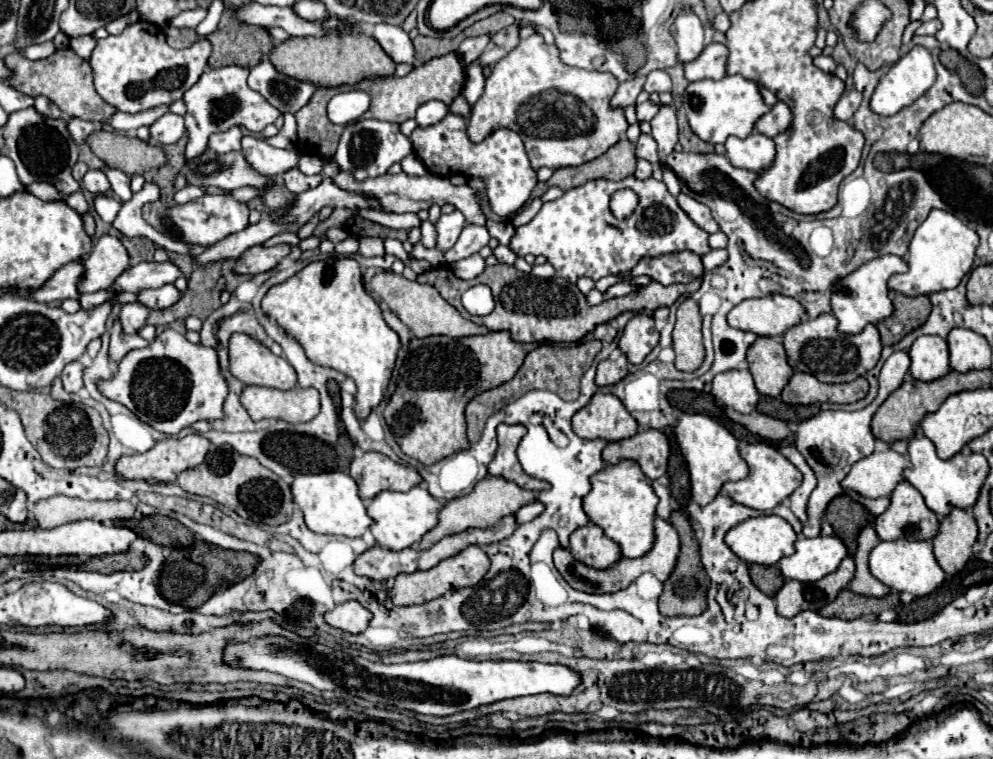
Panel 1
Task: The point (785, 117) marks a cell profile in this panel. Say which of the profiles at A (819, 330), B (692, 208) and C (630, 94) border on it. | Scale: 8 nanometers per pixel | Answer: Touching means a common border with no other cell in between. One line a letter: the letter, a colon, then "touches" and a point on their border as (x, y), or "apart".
A: apart
B: apart
C: apart

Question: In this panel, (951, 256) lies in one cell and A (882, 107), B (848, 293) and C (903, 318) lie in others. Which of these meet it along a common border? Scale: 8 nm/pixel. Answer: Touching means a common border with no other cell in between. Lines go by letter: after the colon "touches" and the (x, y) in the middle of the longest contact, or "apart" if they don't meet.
A: apart
B: touches (897, 273)
C: touches (908, 294)

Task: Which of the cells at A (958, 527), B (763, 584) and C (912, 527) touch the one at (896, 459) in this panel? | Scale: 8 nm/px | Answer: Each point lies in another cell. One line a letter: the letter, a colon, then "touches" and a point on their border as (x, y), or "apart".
A: apart
B: apart
C: touches (895, 487)

